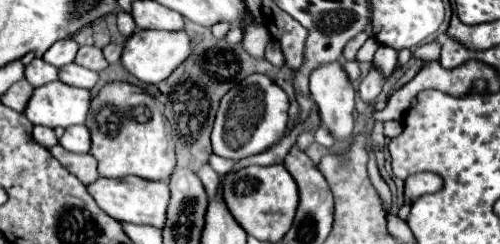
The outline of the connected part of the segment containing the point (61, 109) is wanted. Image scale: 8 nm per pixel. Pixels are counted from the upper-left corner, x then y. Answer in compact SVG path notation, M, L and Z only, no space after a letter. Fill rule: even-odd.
M54 81L54 83L46 83L40 89L34 89L34 95L28 101L24 115L34 125L66 129L70 125L86 121L90 101L92 95L88 89Z

